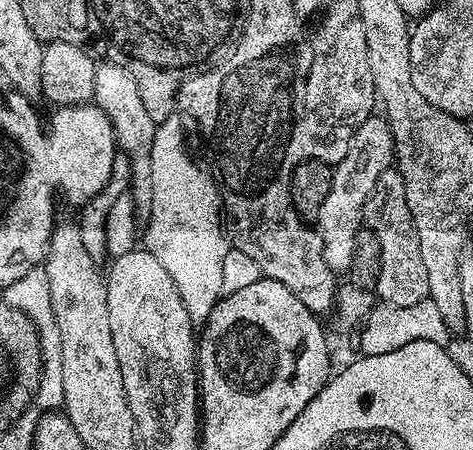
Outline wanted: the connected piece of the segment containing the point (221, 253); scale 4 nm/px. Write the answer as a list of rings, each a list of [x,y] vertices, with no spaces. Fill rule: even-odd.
[[[174,112],[171,117],[164,120],[161,125],[158,125],[155,132],[155,140],[151,144],[151,212],[147,219],[149,227],[145,230],[144,249],[151,252],[151,256],[155,256],[155,260],[159,260],[159,264],[163,264],[163,269],[167,271],[167,276],[171,276],[171,280],[175,280],[175,288],[179,288],[179,296],[183,296],[183,308],[187,308],[187,316],[191,320],[194,328],[204,326],[205,322],[211,316],[211,312],[217,306],[217,302],[226,293],[227,285],[225,286],[225,246],[227,250],[227,238],[223,233],[223,202],[219,197],[219,186],[216,181],[213,182],[193,163],[193,158],[189,155],[189,150],[185,147],[185,126],[180,113]]]

